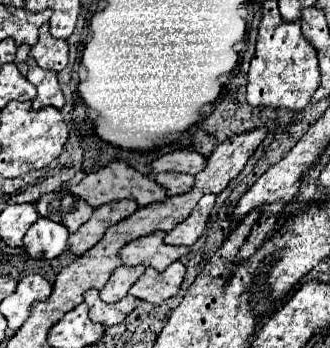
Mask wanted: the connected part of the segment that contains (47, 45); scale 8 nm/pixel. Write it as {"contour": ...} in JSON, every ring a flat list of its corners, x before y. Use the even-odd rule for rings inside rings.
{"contour":[[49,23,41,25,39,29,39,41,35,47,31,47,31,57,39,63,41,69,47,71,63,71,69,57,67,41,53,39,49,33]]}

